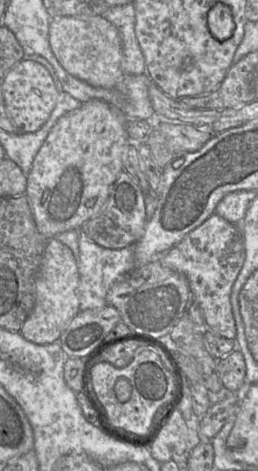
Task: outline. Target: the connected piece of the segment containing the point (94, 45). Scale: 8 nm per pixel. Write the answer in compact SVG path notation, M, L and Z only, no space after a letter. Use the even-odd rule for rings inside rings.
M103 16L56 17L50 22L48 35L54 56L70 75L102 88L115 88L122 80L121 36L117 28Z

